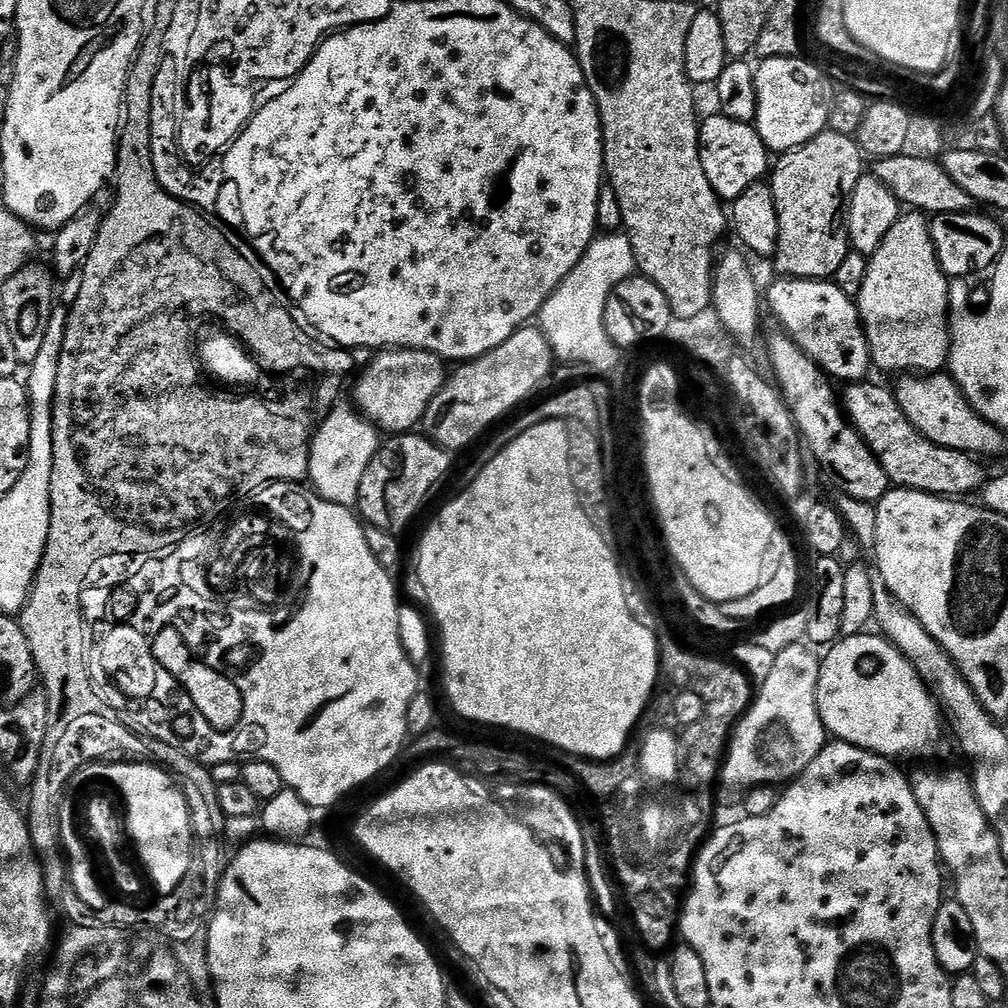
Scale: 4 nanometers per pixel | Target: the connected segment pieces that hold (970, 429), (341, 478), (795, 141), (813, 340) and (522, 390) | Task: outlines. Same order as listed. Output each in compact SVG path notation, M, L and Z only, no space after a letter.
M904 374L897 380L900 381L894 384L894 391L898 406L910 418L912 425L926 438L930 438L930 442L980 458L1003 454L1005 433L976 413L951 375Z
M333 407L329 411L333 412L321 422L320 428L318 424L315 429L310 441L312 453L308 480L320 499L352 506L358 498L358 486L362 486L362 474L366 474L366 466L370 466L370 458L374 458L374 454L380 449L382 432L355 407L340 407Z
M800 56L760 60L756 68L758 110L754 127L769 153L783 154L828 128L834 87L816 64Z
M776 278L769 288L766 288L766 304L772 307L772 312L776 315L776 320L781 329L792 339L793 342L799 348L806 353L811 360L818 365L827 376L829 376L833 381L839 382L839 380L844 380L843 382L859 382L869 375L868 371L873 371L874 365L872 363L872 355L870 354L870 346L868 345L868 335L864 332L864 324L860 321L860 310L857 301L853 297L842 294L842 290L838 290L838 286L831 279L826 280L789 280L787 278Z
M539 327L518 329L510 338L506 338L506 342L502 342L502 346L477 360L461 363L457 367L460 369L449 375L443 390L432 399L426 410L422 421L423 431L429 440L449 450L464 448L472 443L475 445L497 423L495 420L499 416L507 417L507 412L515 404L522 403L547 378L552 364L552 347Z

